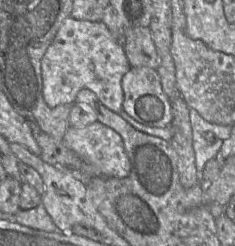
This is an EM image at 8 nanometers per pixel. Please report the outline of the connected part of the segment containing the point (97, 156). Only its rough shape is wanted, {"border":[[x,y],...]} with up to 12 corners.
{"border":[[99,121],[70,126],[63,143],[94,176],[131,171],[121,136]]}

